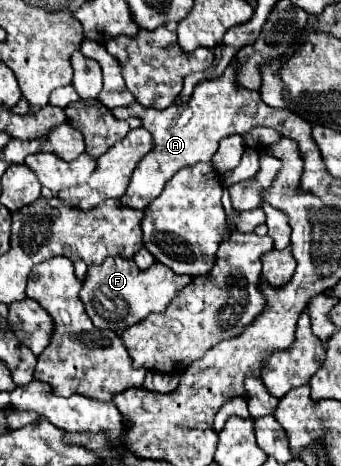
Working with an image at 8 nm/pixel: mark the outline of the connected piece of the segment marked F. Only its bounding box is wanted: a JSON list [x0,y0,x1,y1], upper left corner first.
[80,257,188,333]

